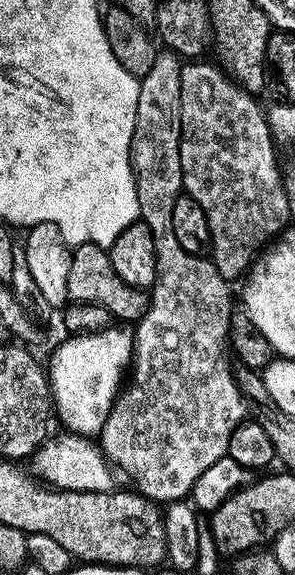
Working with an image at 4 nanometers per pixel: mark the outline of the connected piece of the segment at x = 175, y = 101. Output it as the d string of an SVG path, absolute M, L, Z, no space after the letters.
M170 51L156 52L153 67L143 77L139 78L139 94L137 95L137 115L135 116L135 126L133 127L133 139L131 140L131 170L135 176L135 186L137 187L137 203L139 204L139 215L142 224L149 227L153 235L153 247L157 251L157 275L155 284L149 290L149 300L145 315L134 326L133 336L135 338L135 351L129 366L129 380L120 388L112 409L104 421L103 429L97 434L98 444L103 450L104 457L120 474L128 473L135 480L134 488L143 496L156 503L170 503L182 501L191 492L191 488L197 483L197 479L208 468L217 463L217 459L227 456L229 447L229 437L233 431L248 416L249 405L245 400L245 394L239 390L239 385L235 382L233 372L233 361L229 356L229 338L233 332L231 327L231 305L232 286L217 271L214 261L206 256L195 256L187 254L185 249L177 243L176 234L173 232L172 212L173 205L176 203L180 194L184 192L183 172L181 171L181 71L184 62L176 54Z

